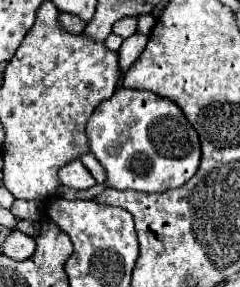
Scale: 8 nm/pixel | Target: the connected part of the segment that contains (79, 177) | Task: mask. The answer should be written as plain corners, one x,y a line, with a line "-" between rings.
71,161
59,171
61,183
73,189
89,189
95,185
93,175
87,171
87,167
81,161

